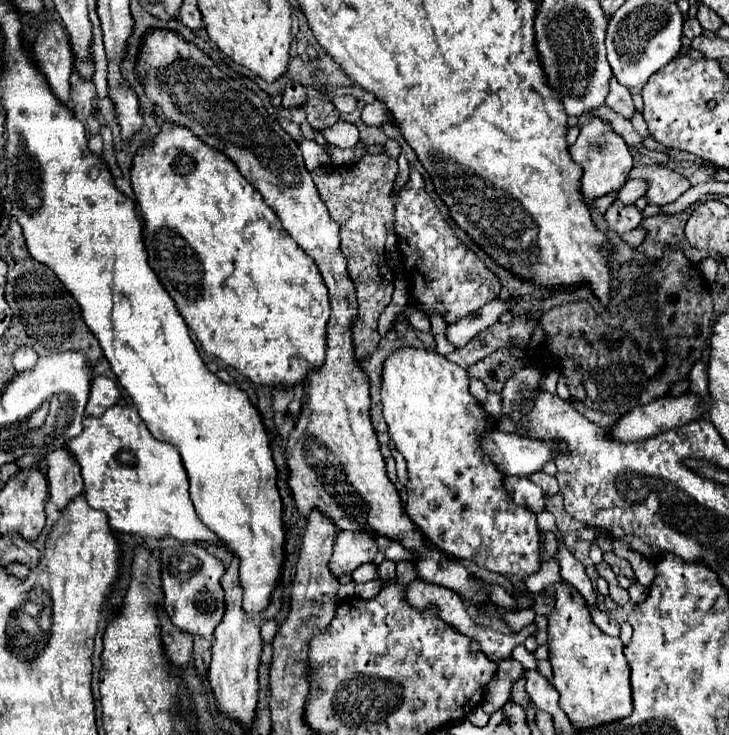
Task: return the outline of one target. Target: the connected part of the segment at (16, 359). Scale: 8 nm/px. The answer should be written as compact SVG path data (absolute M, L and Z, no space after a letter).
M21 346L13 354L13 366L15 366L15 370L31 370L31 368L35 368L35 364L37 364L37 354L29 346Z

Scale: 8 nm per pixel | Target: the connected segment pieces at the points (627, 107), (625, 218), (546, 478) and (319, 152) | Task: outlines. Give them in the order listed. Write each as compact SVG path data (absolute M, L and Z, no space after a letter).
M615 78L611 80L611 92L609 92L605 104L607 104L611 110L615 110L617 114L625 116L625 118L631 118L633 112L635 112L635 106L633 106L633 102L631 102L631 92L629 92L629 88L619 86Z
M613 204L613 206L605 212L605 220L607 220L607 226L609 226L613 232L625 234L625 232L631 232L633 228L639 226L639 222L641 222L641 210L637 210L633 204L631 204L631 206Z
M541 470L541 472L535 472L533 476L529 476L529 480L535 482L537 486L541 486L543 492L545 492L547 496L549 496L549 494L557 494L557 490L559 490L559 486L557 486L557 478L545 474L543 470Z
M303 138L299 142L299 148L301 148L301 154L303 154L303 160L305 160L307 170L319 170L321 172L321 168L327 170L331 166L331 160L329 160L325 148L319 146L319 144L315 144L313 140Z

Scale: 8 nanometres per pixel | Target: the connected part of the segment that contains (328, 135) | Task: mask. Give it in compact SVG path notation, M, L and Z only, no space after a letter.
M339 120L331 128L325 128L323 136L325 136L325 140L329 144L333 144L337 148L353 148L359 142L359 130L357 130L357 126L351 124L351 122L347 122L347 120Z

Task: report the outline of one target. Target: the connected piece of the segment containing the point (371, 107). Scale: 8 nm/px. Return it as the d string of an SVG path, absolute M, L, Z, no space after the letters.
M375 98L375 100L371 100L371 102L365 104L363 114L361 114L361 120L363 120L367 126L381 126L381 124L385 124L387 120L393 120L393 118L391 118L391 112Z

